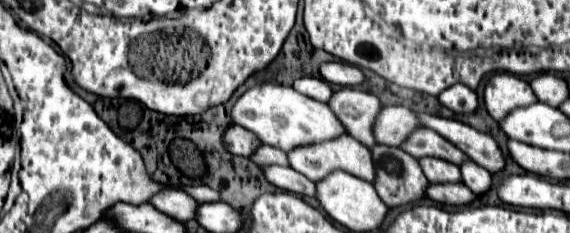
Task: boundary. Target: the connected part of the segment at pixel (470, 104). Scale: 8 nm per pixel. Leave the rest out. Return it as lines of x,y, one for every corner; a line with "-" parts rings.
462,83
444,89
438,99
440,99
440,103
442,103
444,107
448,107
450,111
454,111
454,113
458,113
458,115
474,113
476,107
478,107
478,97
476,97
476,93
474,93
470,87
464,87

